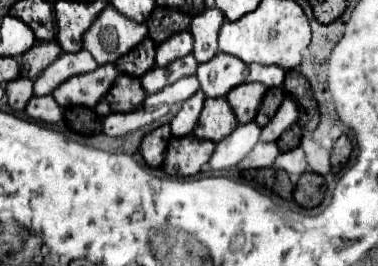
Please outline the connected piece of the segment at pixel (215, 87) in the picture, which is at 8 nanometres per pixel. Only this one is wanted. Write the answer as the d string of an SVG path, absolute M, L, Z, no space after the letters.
M219 52L213 60L199 64L197 78L207 98L221 98L243 82L261 82L267 88L279 87L283 84L285 70L279 66L245 64L231 54Z

